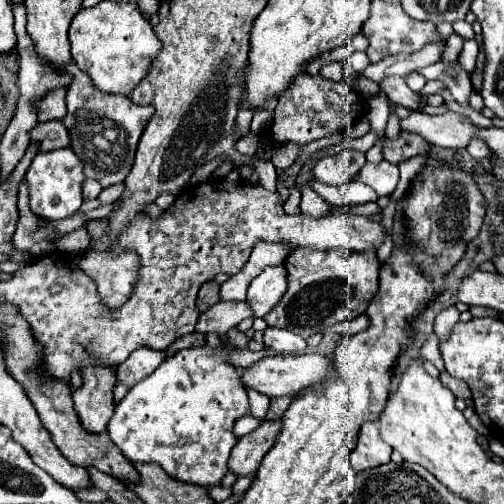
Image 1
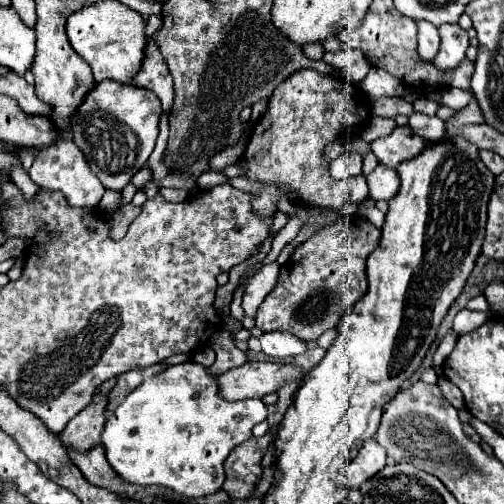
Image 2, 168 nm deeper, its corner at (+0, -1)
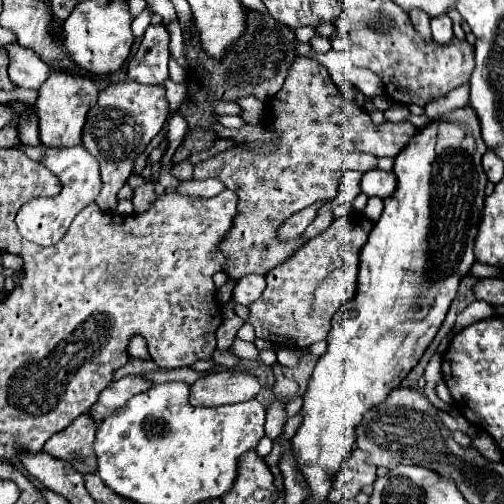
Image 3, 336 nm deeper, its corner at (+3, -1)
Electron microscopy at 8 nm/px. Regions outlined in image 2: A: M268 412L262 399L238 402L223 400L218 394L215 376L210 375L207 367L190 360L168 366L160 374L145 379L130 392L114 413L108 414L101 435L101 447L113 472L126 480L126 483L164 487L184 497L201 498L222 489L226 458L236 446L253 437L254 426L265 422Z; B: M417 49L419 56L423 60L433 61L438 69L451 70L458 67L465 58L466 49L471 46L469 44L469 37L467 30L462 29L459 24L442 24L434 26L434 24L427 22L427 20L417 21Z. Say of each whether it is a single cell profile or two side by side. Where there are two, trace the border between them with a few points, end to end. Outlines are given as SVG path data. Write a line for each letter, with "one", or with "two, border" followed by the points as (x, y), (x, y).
A: one
B: two, border (437, 26), (440, 42), (433, 60)

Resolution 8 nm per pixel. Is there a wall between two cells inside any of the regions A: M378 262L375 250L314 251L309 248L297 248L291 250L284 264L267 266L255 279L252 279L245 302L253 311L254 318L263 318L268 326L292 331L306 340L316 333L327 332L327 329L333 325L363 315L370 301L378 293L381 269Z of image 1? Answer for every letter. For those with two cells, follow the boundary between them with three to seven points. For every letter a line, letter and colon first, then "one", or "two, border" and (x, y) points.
A: two, border (284, 264), (287, 275), (286, 289), (277, 304), (263, 318)

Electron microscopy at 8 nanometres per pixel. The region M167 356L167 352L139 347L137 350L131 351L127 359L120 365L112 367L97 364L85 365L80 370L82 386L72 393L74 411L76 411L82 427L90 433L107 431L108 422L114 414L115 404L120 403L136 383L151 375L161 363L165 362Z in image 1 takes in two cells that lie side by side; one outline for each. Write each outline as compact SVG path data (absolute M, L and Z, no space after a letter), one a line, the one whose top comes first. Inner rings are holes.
M139 347L131 351L125 361L115 366L118 378L118 383L113 389L115 404L120 403L136 383L151 375L161 363L165 362L167 356L167 352L156 351L149 347Z
M85 365L80 374L82 386L72 393L74 411L86 431L103 433L115 410L113 389L118 383L115 366Z

